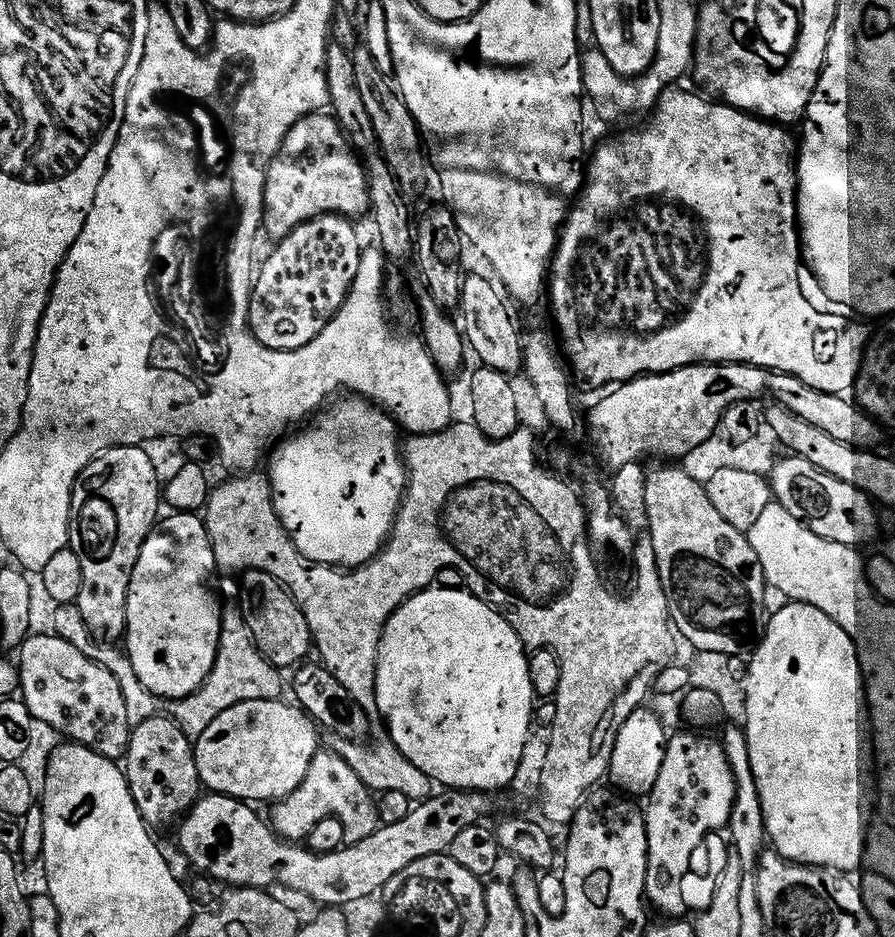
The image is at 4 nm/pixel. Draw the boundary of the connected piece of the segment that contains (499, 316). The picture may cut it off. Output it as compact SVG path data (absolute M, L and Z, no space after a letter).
M467 275L462 285L460 313L462 312L462 331L469 349L480 358L479 363L486 368L498 370L503 376L513 378L523 371L523 337L519 333L497 285L488 278Z

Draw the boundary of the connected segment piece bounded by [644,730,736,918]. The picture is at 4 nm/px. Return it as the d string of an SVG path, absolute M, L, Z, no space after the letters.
M680 730L680 733L669 739L665 750L665 762L662 764L661 774L657 784L647 797L646 819L648 821L648 873L646 874L646 900L660 912L665 912L665 917L683 917L681 911L682 899L680 880L688 865L689 853L696 847L700 837L707 832L707 828L726 826L730 818L730 810L734 806L736 797L736 779L732 767L724 753L724 745L719 739L711 740L708 734L697 734L692 730Z

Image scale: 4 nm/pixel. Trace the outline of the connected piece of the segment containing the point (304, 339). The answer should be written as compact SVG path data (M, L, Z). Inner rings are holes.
M315 216L279 241L276 249L269 254L268 261L261 268L259 265L248 311L248 325L262 346L275 352L293 352L304 348L314 342L314 338L318 338L318 334L322 334L322 330L326 330L329 322L336 317L354 286L354 278L358 278L362 243L352 224L355 223L347 216Z

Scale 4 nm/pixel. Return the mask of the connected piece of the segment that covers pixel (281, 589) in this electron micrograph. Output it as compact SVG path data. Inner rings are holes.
M249 570L240 580L240 605L244 607L244 617L254 634L258 650L275 668L295 669L309 659L308 651L314 648L312 631L304 617L304 611L295 595L269 572Z

